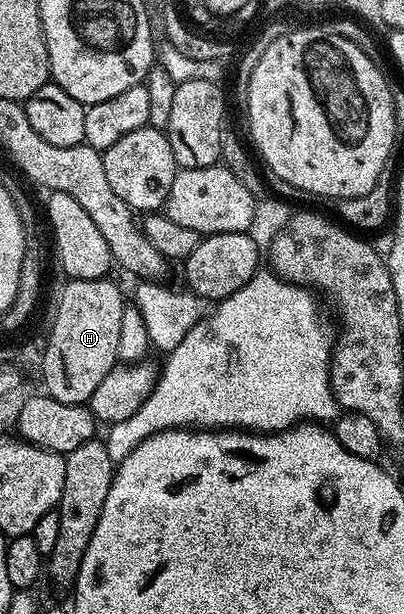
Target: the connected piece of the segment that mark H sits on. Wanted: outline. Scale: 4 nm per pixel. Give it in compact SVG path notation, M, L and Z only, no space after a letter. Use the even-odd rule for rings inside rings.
M73 279L65 282L62 298L58 301L58 310L54 313L54 326L46 337L46 354L42 360L40 376L46 380L45 392L60 403L80 405L89 402L92 391L100 387L104 375L112 371L119 364L118 348L120 347L120 321L124 319L127 302L122 302L122 293L110 282L110 279L97 281L96 279Z

